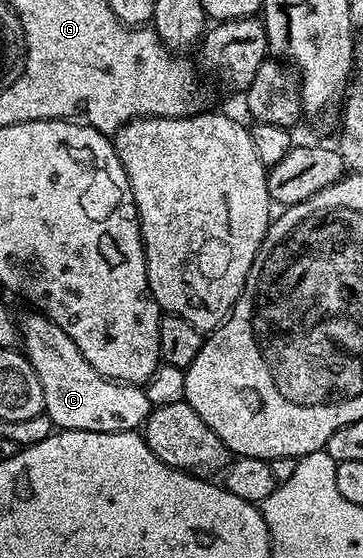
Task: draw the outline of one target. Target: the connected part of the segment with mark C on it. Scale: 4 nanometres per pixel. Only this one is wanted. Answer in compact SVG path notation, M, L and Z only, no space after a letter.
M30 312L21 318L21 350L27 355L37 380L41 380L43 408L51 417L52 427L59 430L81 432L138 431L146 423L153 409L142 385L115 382L106 378L69 340L69 336L56 322L42 312Z

